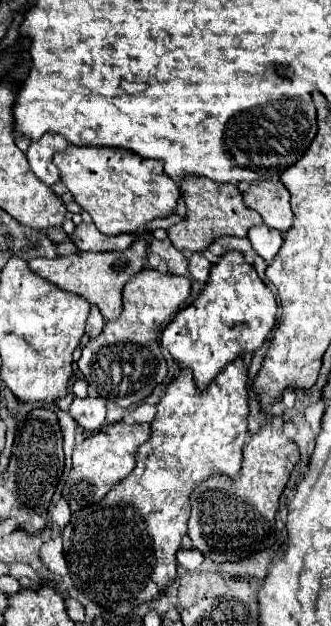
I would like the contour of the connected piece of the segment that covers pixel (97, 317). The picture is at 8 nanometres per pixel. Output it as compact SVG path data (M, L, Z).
M92 308L90 316L88 316L88 322L86 322L86 332L84 334L88 336L88 340L94 340L102 332L102 328L104 328L104 318L98 312L98 308Z

